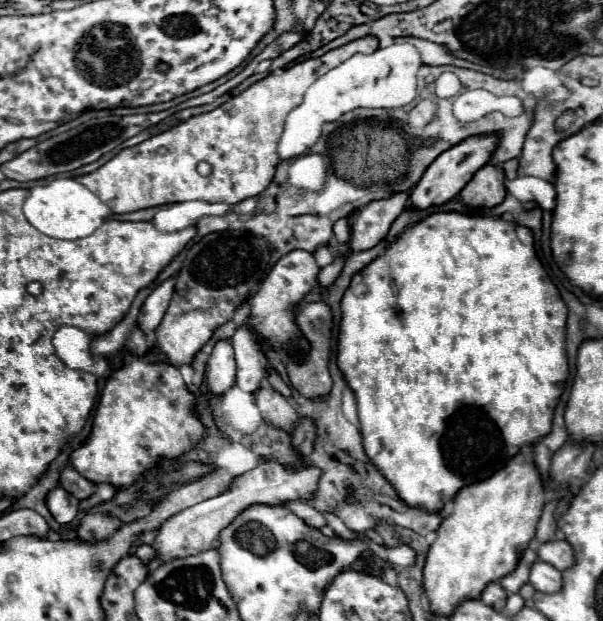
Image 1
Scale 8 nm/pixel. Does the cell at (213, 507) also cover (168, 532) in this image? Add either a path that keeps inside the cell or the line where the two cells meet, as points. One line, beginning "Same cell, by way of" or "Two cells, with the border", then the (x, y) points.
Same cell, by way of (176, 524)

